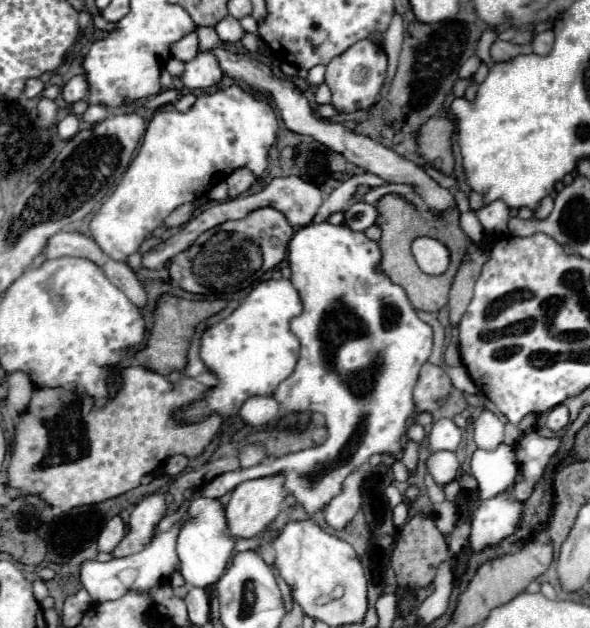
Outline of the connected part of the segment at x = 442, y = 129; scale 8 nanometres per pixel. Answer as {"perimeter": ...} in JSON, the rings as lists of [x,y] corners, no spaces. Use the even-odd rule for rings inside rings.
{"perimeter":[[[427,119],[421,125],[419,137],[417,137],[417,153],[425,163],[429,163],[433,169],[453,175],[453,155],[451,155],[451,135],[453,135],[453,123],[449,119]]]}

